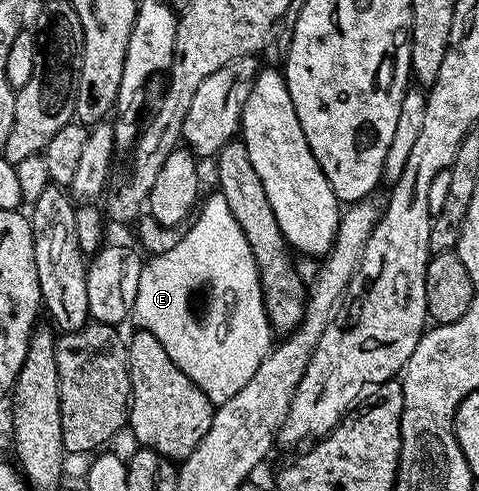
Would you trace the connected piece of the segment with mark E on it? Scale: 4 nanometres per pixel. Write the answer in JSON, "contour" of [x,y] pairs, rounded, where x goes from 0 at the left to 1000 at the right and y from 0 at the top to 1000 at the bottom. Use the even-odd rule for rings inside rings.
{"contour":[[[463,397],[447,399],[422,411],[415,444],[411,434],[397,452],[399,468],[384,473],[361,511],[315,523],[301,538],[294,576],[286,576],[278,654],[296,676],[334,695],[344,723],[455,829],[486,813],[528,772],[537,747],[570,709],[570,672],[557,637],[543,635],[549,609],[539,570],[489,576],[491,552],[507,550],[507,532],[524,525],[524,505],[478,430],[478,413],[470,413]],[[426,576],[451,585],[447,648],[436,662],[413,664],[401,654],[407,603],[399,582]]]}

